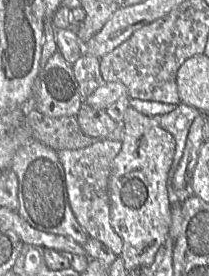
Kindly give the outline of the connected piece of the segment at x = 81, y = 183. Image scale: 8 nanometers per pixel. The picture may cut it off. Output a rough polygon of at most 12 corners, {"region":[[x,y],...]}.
{"region":[[121,141],[57,151],[70,207],[117,256],[108,185]]}

